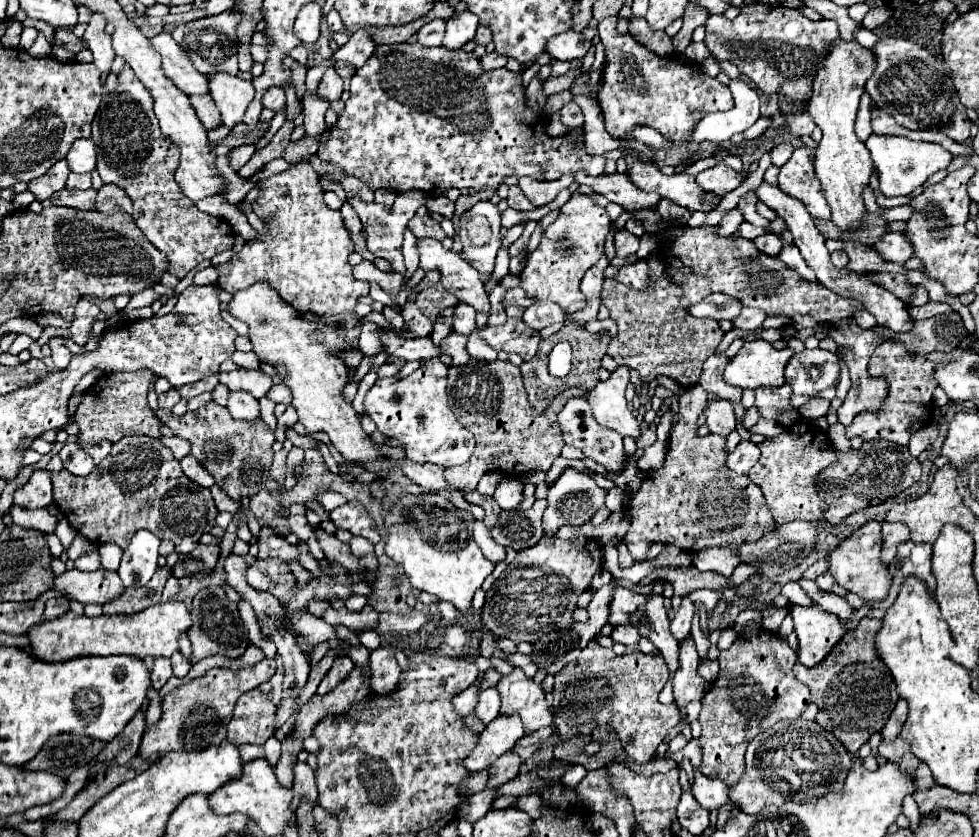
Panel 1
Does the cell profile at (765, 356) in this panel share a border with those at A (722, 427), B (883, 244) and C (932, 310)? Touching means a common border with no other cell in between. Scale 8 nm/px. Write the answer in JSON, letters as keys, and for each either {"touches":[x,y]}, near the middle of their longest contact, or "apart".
{"A":"apart","B":"apart","C":"apart"}

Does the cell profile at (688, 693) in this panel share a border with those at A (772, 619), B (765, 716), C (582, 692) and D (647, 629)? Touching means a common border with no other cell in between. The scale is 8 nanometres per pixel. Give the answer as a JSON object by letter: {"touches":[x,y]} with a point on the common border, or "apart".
{"A":"apart","B":{"touches":[706,691]},"C":{"touches":[678,711]},"D":{"touches":[678,660]}}

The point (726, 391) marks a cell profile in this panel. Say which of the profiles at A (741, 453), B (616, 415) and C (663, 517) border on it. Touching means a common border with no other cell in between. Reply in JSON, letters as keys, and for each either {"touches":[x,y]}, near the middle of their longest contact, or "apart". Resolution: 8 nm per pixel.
{"A":"apart","B":"apart","C":{"touches":[702,388]}}

